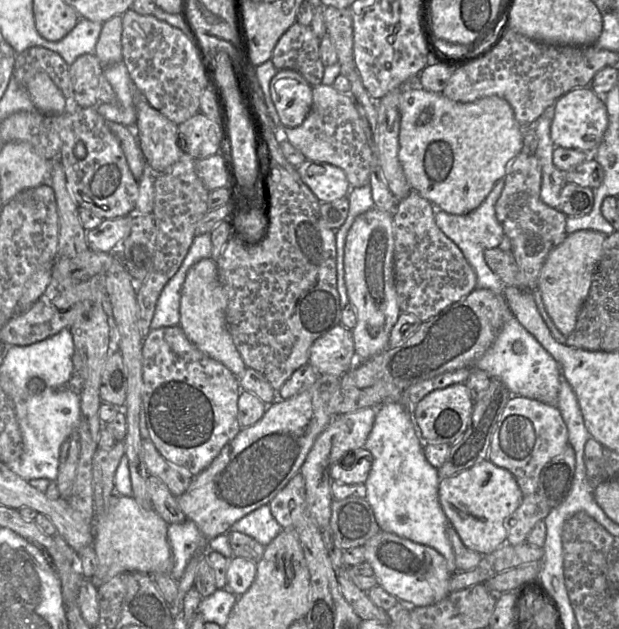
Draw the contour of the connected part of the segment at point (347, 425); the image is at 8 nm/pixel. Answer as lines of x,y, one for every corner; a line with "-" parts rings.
365,407
353,412
333,416
329,425
316,438
304,463
300,468
300,474
304,478
306,502
308,512
320,530
329,527
331,518
331,505
334,500
331,494
331,466
344,455
364,444
372,430
375,420
376,408

